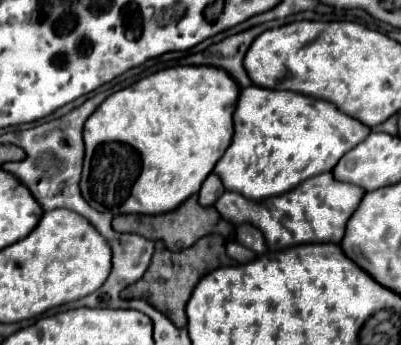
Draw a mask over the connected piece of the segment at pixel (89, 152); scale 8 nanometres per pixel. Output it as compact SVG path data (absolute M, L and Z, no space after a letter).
M175 66L159 70L135 84L113 92L89 116L83 128L85 162L81 194L99 212L117 214L161 214L171 212L189 196L197 194L205 176L213 172L217 160L233 138L233 112L237 108L237 80L217 72L217 68Z

